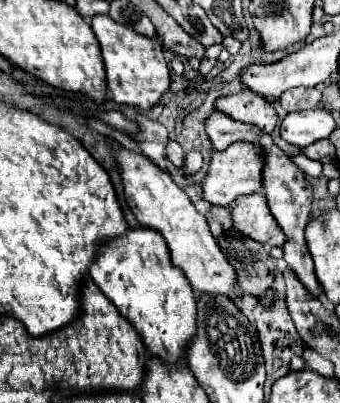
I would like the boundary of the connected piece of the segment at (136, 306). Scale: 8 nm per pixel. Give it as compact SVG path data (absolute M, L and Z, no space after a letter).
M132 227L120 237L102 241L90 265L90 277L136 331L140 331L152 355L158 355L166 363L176 363L184 355L184 347L196 327L196 295L182 271L170 263L170 251L166 251L166 243L158 231Z

